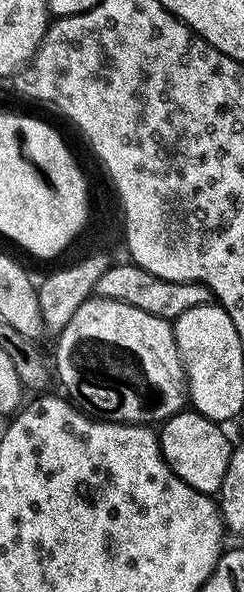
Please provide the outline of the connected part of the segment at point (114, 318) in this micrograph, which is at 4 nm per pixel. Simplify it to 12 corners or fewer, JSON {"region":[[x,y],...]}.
{"region":[[93,295],[54,373],[109,421],[185,408],[173,322]]}

